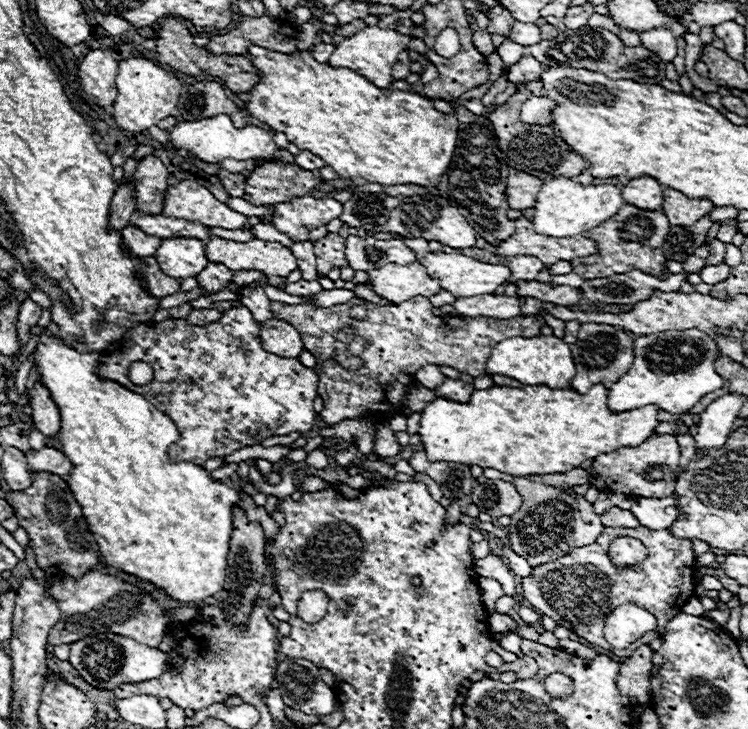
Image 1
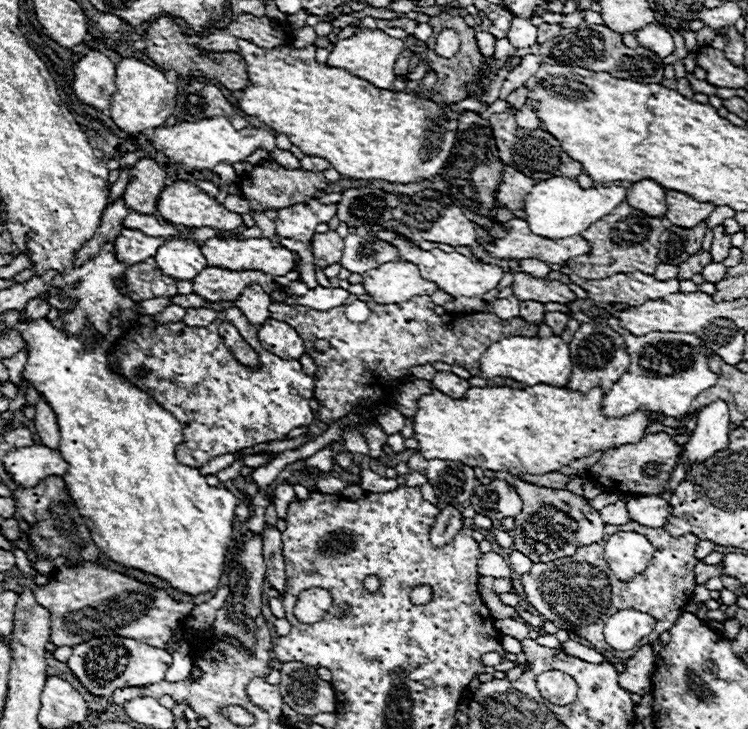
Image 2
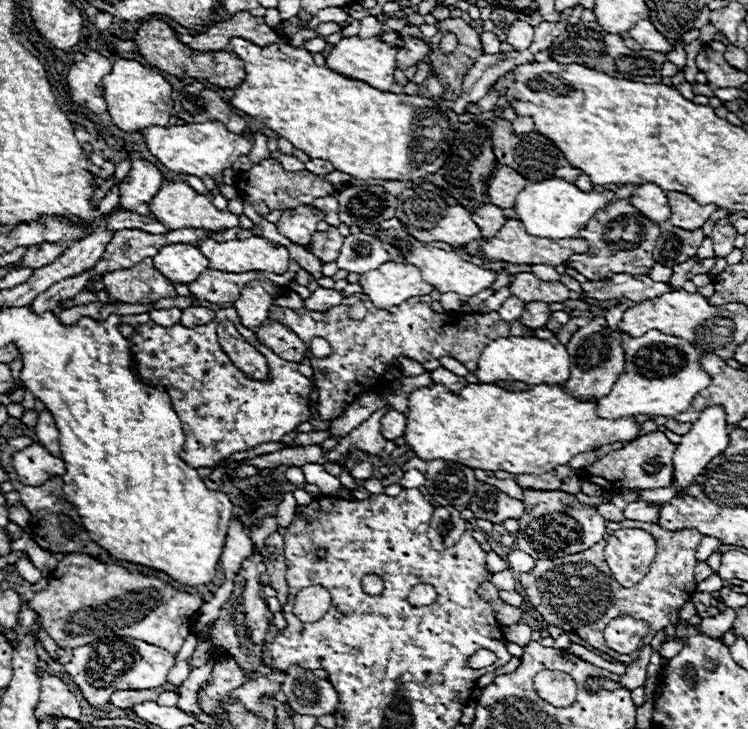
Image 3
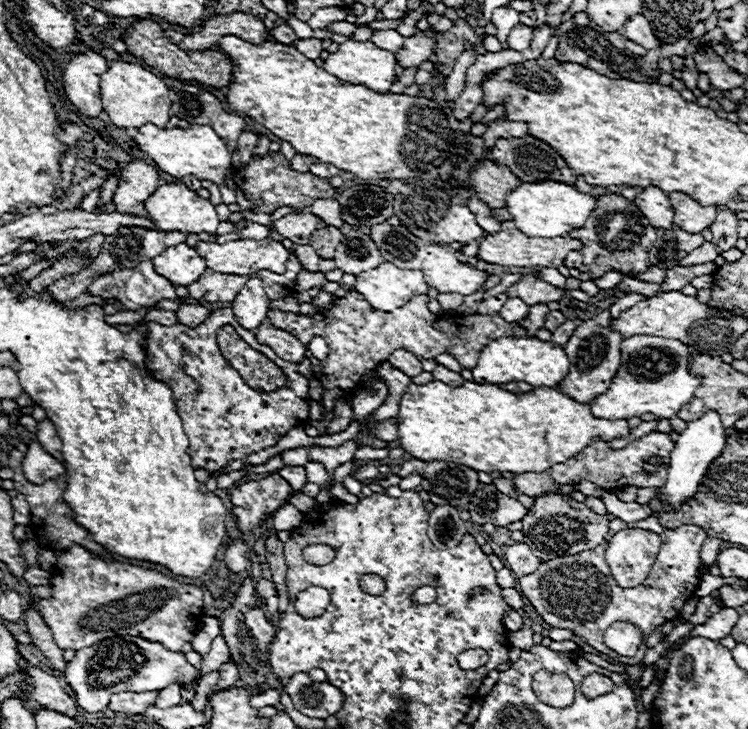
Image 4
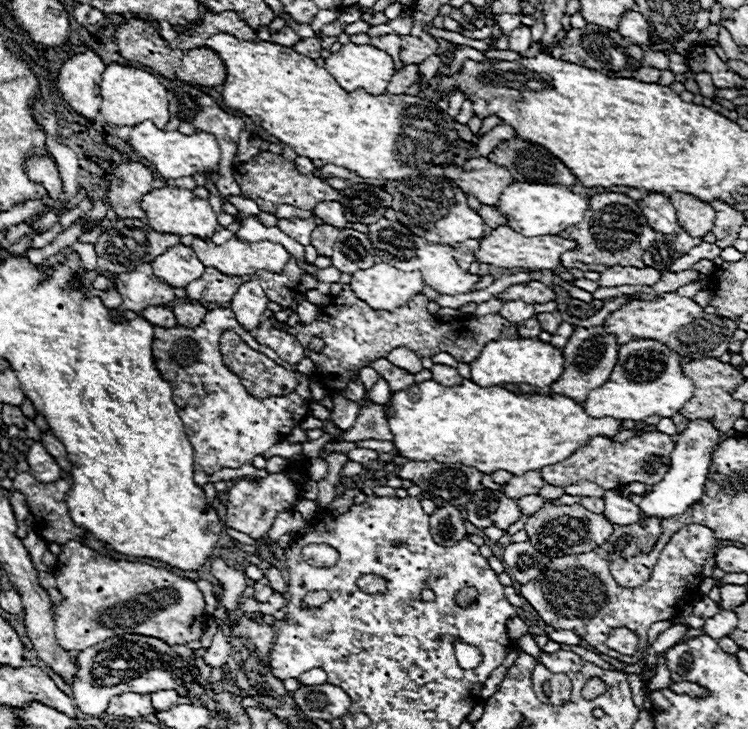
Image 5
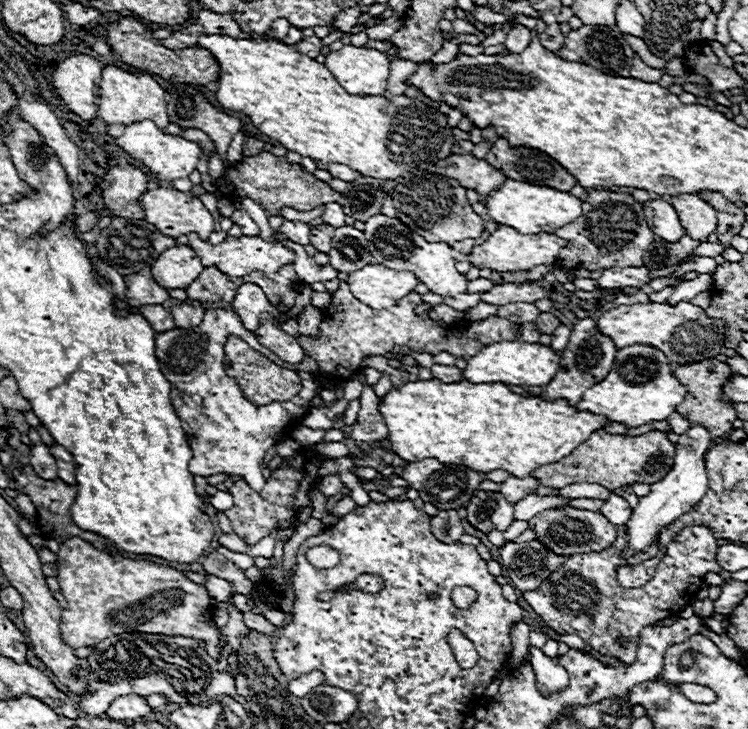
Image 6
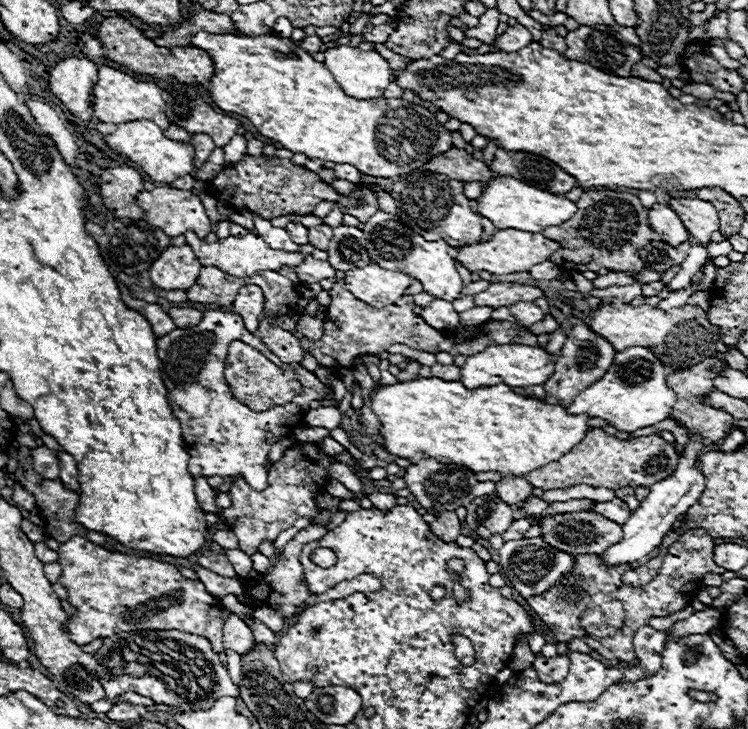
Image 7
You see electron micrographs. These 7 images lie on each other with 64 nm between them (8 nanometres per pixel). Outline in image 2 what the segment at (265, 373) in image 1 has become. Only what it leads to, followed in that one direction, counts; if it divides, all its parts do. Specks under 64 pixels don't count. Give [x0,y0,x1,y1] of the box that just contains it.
[112,308,314,468]

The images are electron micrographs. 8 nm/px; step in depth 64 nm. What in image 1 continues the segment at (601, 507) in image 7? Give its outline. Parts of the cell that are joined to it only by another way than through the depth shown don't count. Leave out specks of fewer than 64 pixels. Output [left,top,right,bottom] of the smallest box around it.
[630,496,678,530]

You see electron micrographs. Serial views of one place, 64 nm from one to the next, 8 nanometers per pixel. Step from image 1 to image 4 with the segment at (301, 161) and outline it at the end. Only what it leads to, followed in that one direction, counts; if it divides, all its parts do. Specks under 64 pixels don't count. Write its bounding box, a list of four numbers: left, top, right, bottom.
[310,162,342,178]

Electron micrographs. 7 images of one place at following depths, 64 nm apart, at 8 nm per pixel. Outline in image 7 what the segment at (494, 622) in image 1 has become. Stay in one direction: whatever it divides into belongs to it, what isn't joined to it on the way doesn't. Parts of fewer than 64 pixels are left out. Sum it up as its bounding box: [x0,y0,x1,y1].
[532,652,570,682]

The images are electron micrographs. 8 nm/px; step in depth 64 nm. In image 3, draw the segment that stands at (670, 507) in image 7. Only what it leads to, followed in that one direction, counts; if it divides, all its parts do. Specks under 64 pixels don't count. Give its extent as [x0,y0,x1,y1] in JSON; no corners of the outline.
[672,406,728,492]

